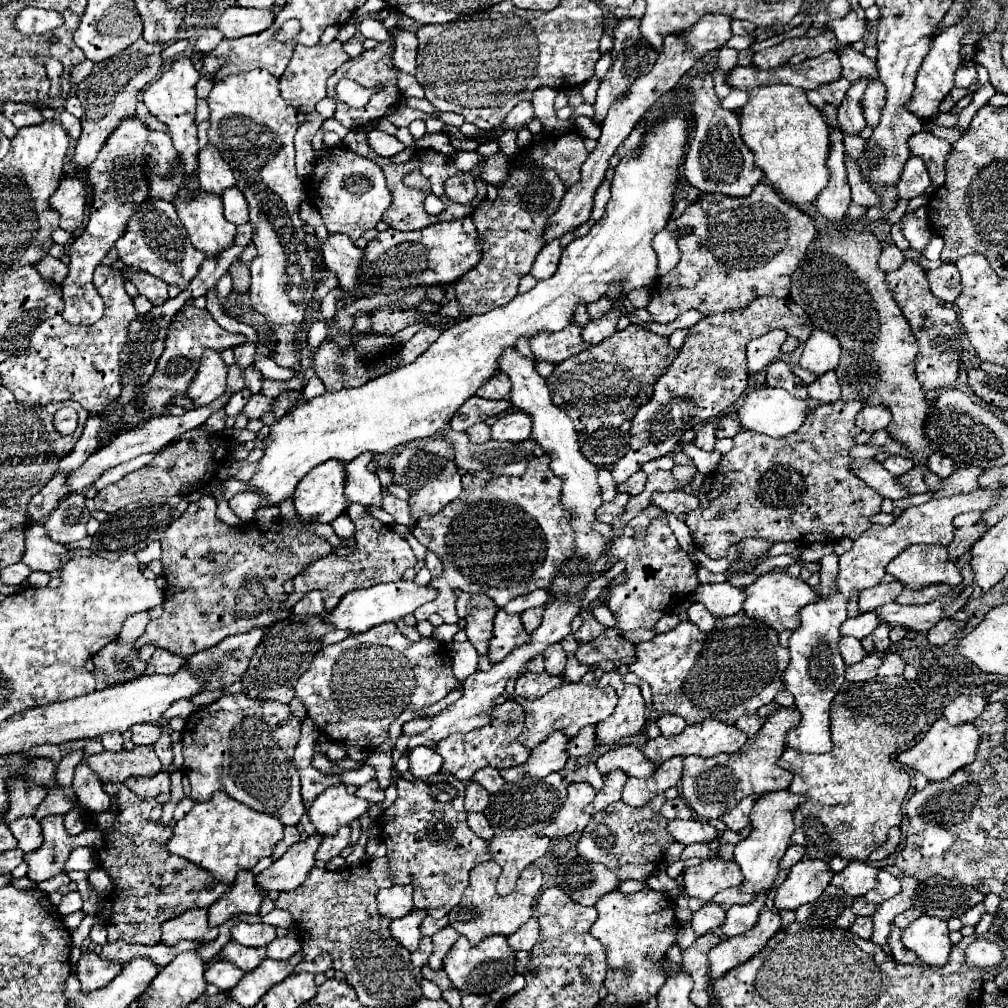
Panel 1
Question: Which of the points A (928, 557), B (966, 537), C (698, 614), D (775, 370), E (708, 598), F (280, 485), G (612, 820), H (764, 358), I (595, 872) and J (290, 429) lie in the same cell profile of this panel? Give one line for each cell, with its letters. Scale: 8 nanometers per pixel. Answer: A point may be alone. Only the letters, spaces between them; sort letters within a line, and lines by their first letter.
A
B
C
D
E
F J
G
H
I

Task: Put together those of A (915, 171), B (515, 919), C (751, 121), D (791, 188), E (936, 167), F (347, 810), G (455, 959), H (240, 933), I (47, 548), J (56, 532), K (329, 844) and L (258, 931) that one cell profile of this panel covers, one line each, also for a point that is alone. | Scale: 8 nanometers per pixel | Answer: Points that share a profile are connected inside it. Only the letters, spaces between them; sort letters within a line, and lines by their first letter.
A
B
C D
E
F
G
H L
I
J
K

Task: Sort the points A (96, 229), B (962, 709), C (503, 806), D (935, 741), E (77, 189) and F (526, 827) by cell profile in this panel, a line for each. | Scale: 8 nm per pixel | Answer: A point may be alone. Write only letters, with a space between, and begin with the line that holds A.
A
B
C F
D
E

